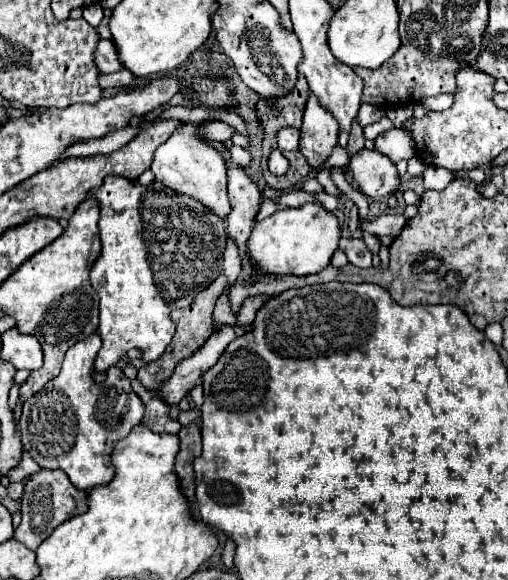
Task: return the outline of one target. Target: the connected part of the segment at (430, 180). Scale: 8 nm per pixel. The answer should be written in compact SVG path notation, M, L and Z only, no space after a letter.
M428 166L422 176L424 176L424 186L428 190L442 190L446 184L450 184L456 178L454 172L440 166Z

